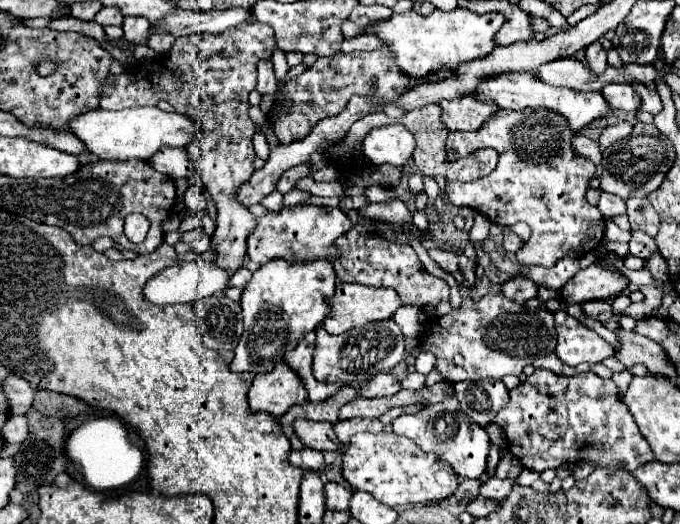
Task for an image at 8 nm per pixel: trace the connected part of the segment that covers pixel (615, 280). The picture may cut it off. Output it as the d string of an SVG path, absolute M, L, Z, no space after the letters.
M589 265L585 269L579 269L575 277L571 277L559 291L559 299L565 305L583 305L587 301L597 299L609 299L613 295L619 295L629 281L625 275L611 273L607 269L601 269L599 265Z

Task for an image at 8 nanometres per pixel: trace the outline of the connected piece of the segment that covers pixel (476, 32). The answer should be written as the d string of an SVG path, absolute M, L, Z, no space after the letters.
M455 7L451 13L443 9L435 9L431 15L423 17L415 11L409 13L393 13L389 19L375 21L375 25L367 25L365 33L375 35L385 47L395 53L395 63L411 77L427 77L433 69L441 65L455 69L463 61L471 61L477 57L485 57L493 47L493 35L505 23L503 13L475 13L467 7Z

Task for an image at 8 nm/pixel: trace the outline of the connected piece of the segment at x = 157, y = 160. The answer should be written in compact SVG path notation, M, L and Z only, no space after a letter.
M163 147L159 153L155 153L149 159L151 167L159 173L169 175L171 179L181 179L181 177L191 177L195 173L195 163L191 161L191 155L187 149L171 149Z

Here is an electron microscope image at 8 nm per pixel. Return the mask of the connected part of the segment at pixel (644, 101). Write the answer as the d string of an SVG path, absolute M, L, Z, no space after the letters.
M651 87L651 89L635 89L637 95L641 97L641 105L637 109L637 113L651 113L651 115L657 115L661 109L663 109L663 103L657 95L657 91Z

